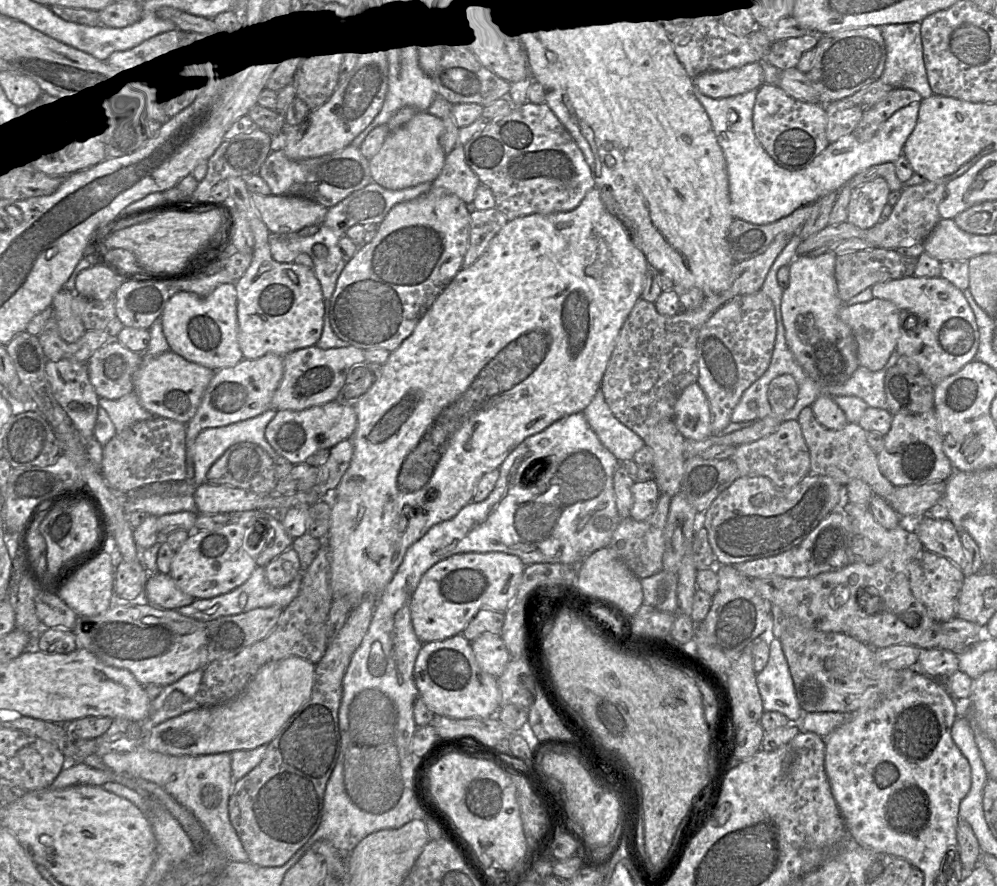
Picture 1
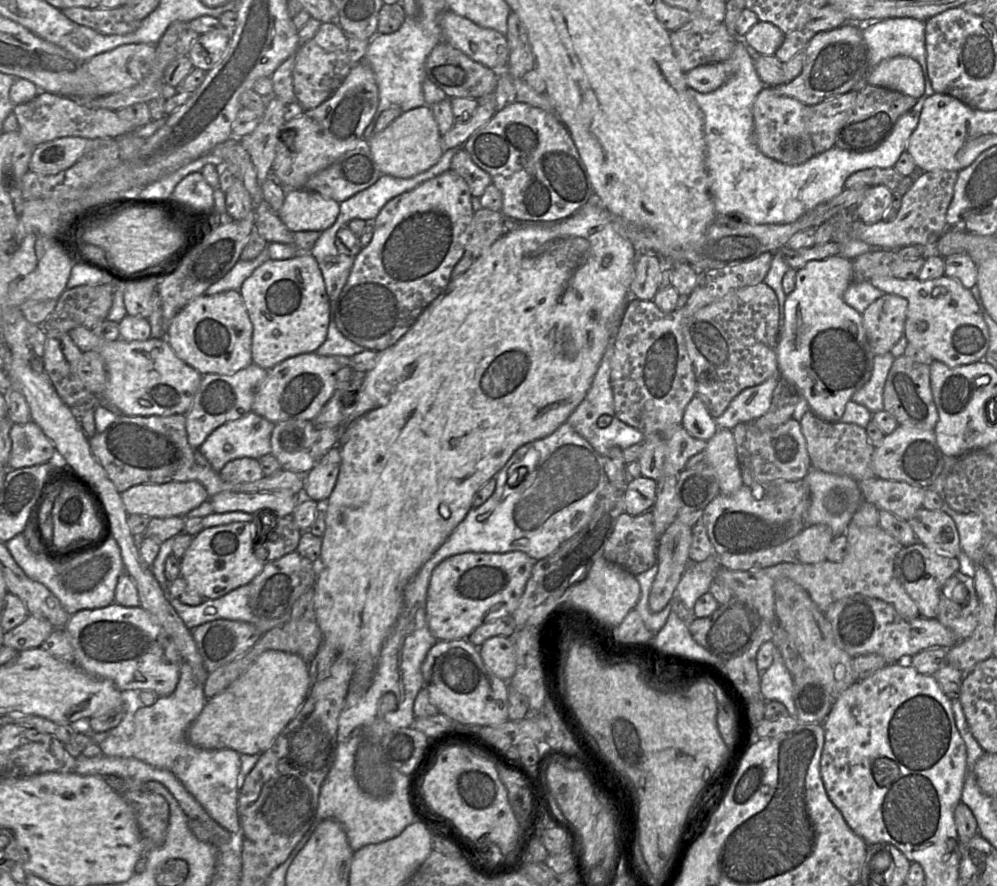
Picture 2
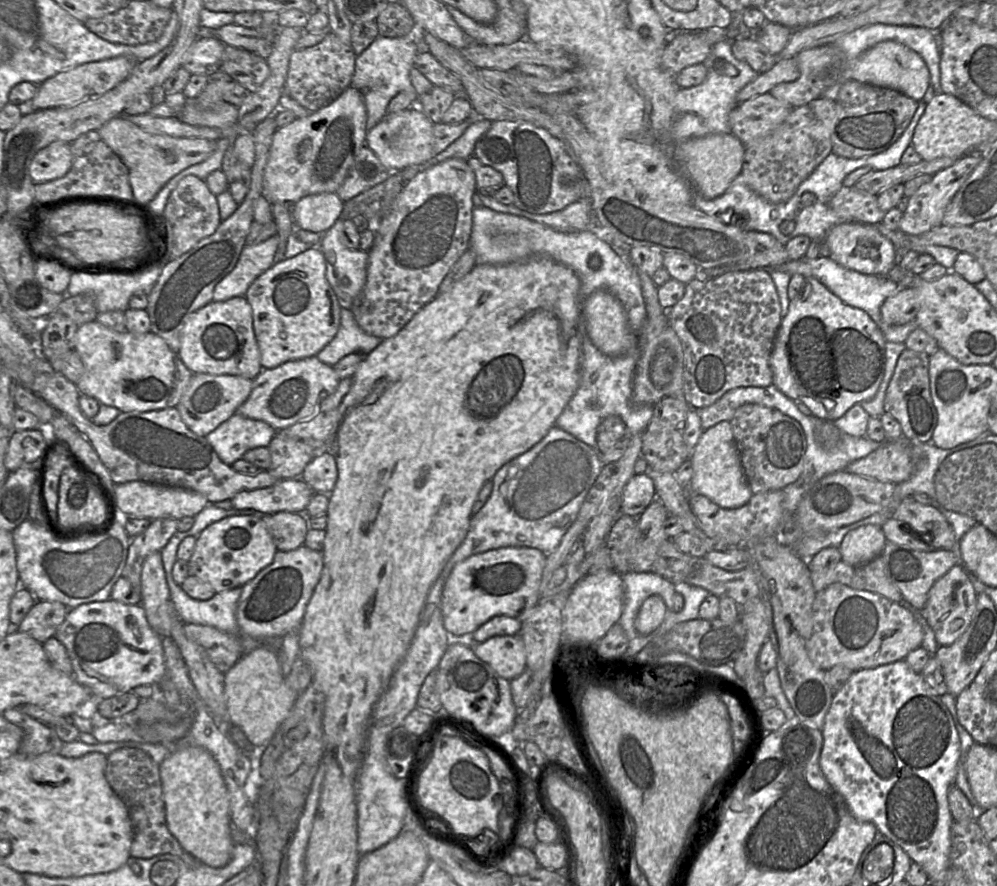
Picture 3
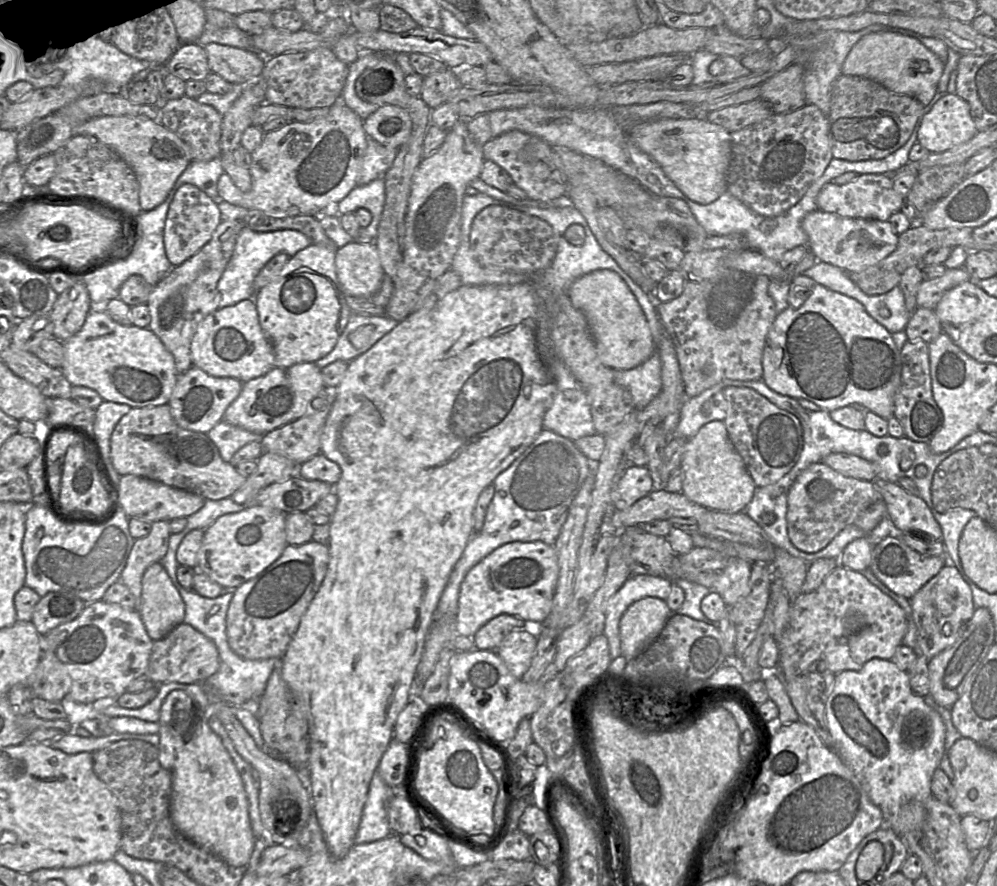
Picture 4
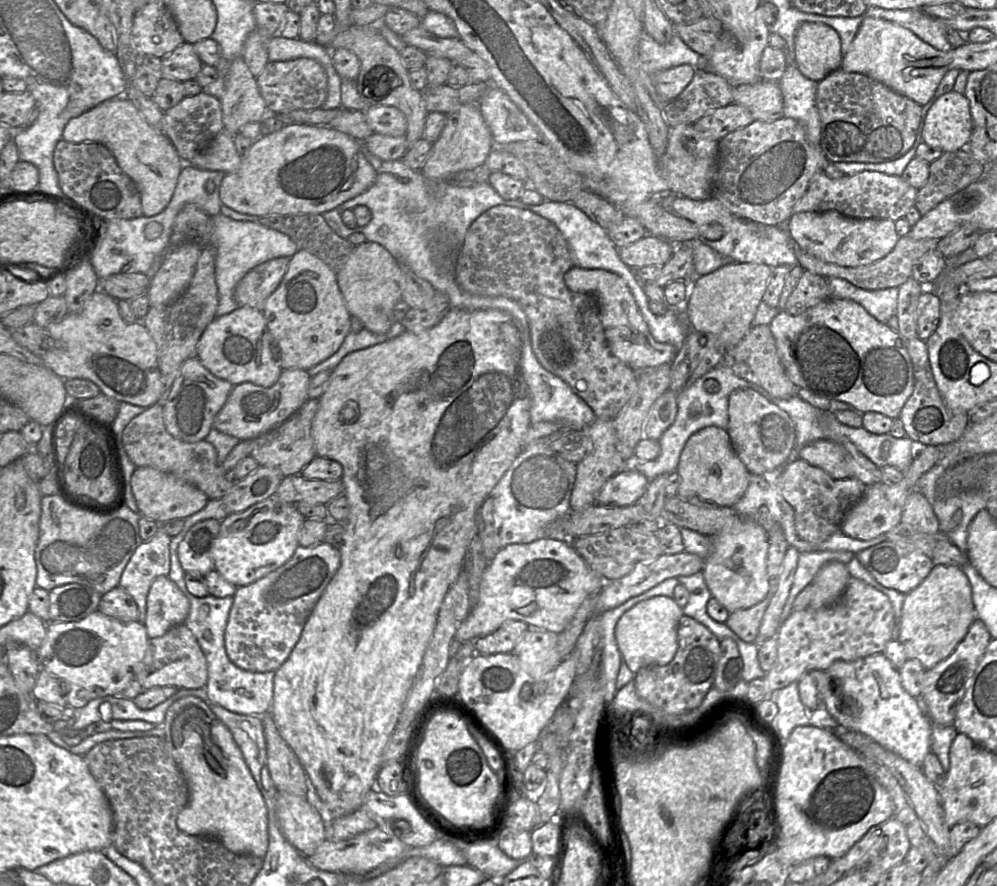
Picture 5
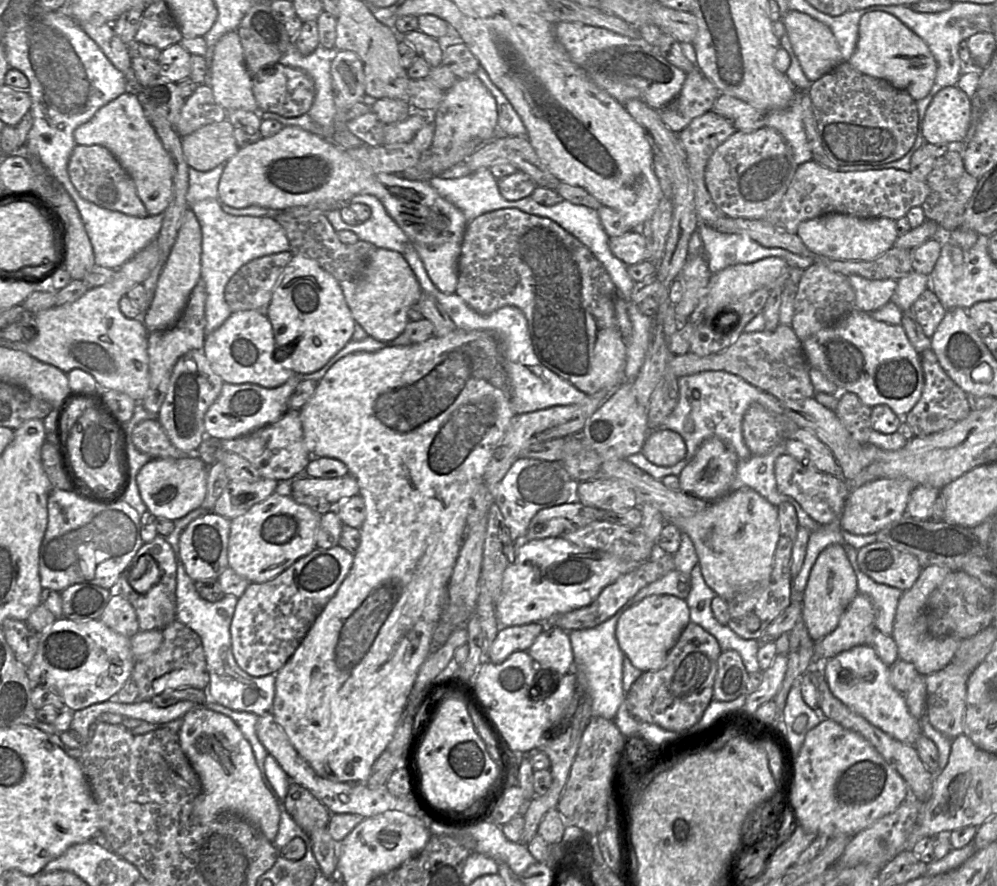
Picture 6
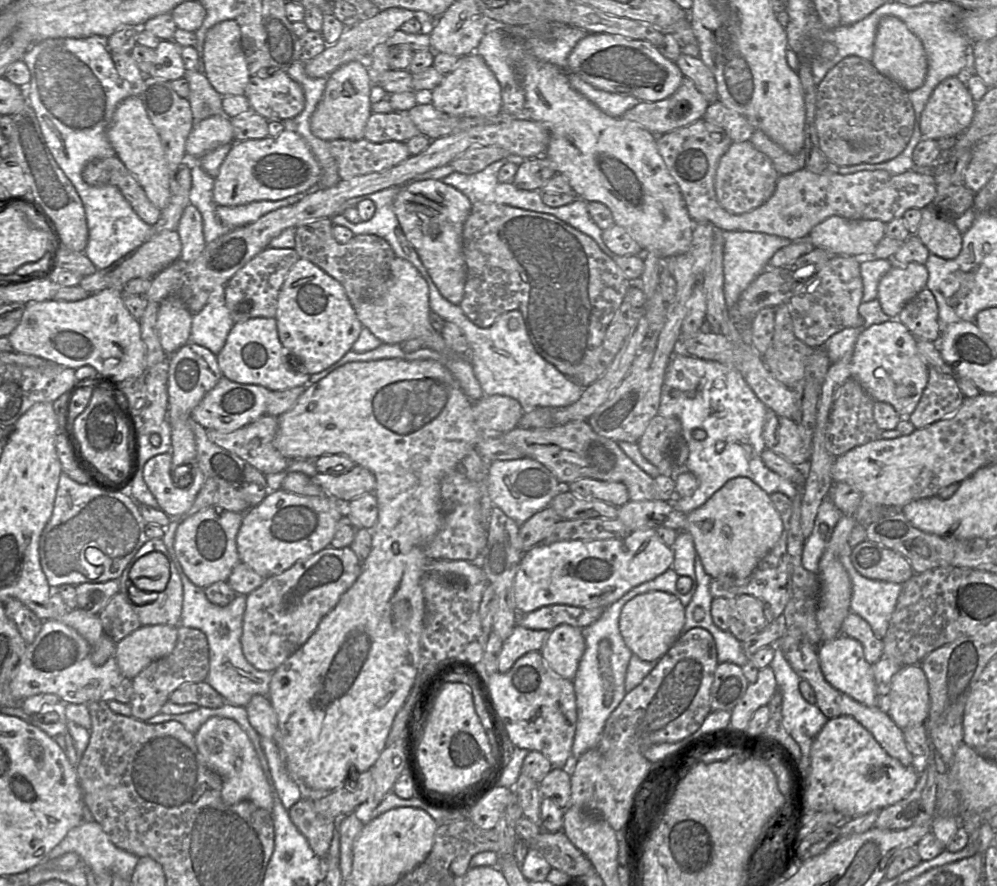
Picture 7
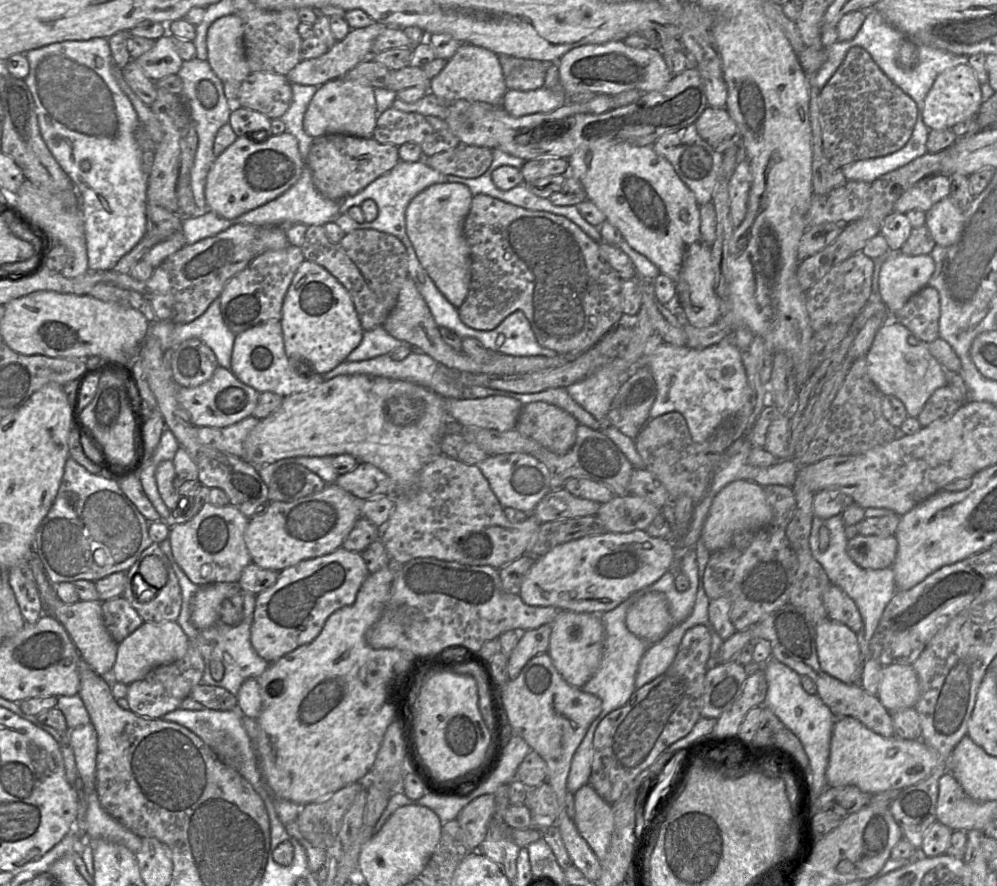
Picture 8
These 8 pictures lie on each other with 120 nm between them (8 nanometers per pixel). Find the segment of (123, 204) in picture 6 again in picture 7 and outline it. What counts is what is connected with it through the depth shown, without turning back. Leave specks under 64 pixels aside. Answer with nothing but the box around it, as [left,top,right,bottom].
[82,155,162,226]

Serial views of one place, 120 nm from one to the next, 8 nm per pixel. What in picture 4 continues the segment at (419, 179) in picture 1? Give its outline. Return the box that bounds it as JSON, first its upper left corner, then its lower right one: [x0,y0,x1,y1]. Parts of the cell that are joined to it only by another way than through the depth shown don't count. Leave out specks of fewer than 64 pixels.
[363,104,412,149]

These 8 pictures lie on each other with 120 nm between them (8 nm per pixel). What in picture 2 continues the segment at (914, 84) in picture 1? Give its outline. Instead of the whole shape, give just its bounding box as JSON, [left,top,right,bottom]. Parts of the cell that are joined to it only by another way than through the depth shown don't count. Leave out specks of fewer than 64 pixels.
[862,18,935,96]

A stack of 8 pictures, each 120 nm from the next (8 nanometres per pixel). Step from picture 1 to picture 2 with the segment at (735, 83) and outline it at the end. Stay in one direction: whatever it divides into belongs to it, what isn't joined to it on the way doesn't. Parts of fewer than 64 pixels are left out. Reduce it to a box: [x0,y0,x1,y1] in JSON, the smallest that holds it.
[686,61,731,94]

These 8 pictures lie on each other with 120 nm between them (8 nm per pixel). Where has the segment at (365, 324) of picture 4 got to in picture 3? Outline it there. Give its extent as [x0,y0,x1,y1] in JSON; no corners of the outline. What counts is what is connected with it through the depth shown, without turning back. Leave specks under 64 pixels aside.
[316,308,382,366]

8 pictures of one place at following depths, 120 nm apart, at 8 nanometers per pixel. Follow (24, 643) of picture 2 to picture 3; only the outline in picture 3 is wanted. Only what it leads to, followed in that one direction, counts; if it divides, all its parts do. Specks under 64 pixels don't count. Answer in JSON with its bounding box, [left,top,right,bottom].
[16,601,69,644]

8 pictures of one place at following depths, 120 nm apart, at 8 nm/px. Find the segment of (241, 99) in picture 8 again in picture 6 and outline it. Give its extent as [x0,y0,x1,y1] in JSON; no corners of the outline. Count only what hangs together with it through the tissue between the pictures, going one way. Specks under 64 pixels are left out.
[252,63,315,118]

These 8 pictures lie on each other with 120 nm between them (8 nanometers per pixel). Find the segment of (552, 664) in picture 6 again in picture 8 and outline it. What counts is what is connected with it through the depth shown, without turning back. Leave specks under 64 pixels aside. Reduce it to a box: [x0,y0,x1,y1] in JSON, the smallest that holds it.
[547,611,604,688]

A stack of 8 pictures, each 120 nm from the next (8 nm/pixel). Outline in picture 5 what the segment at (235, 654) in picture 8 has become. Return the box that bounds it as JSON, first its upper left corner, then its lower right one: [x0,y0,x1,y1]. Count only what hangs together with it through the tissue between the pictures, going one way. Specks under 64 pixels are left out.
[168,499,276,715]

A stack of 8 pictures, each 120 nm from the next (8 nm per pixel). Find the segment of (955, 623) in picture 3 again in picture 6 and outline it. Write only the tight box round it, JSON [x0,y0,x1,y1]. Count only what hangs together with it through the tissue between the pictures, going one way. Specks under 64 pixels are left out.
[892,565,962,676]

